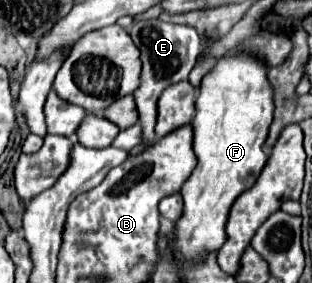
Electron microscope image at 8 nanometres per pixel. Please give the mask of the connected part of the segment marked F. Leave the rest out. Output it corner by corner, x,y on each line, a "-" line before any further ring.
241,50
239,54
223,56
217,60
217,64
211,68
209,74
203,76
199,86
199,98
197,98
197,114
193,118
193,152
197,156
197,166
189,180
181,188
181,196
185,200
183,218
175,224
177,240
173,244
175,252
179,252
181,264
185,260
201,260
207,252
219,250
225,242
225,222
229,216
229,210
235,202
235,198
249,190
257,176
261,174
267,156
263,152
263,144
267,140
269,126
273,122
273,86
267,78
267,64
247,50

